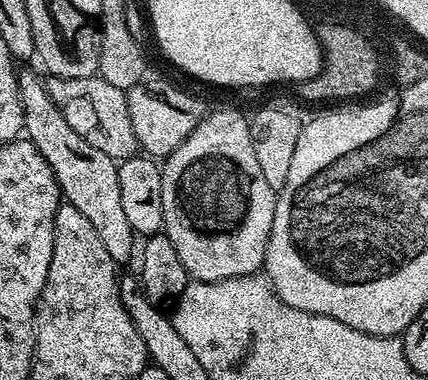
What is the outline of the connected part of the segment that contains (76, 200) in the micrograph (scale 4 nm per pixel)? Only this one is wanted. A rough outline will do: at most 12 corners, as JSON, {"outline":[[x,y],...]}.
{"outline":[[18,76],[25,137],[108,256],[135,257],[118,162],[72,132],[45,81]]}

